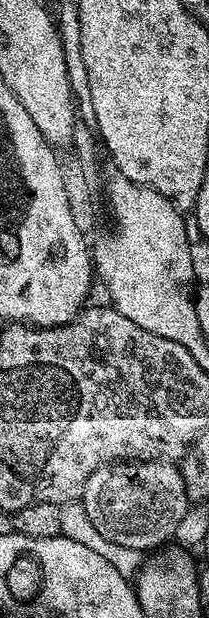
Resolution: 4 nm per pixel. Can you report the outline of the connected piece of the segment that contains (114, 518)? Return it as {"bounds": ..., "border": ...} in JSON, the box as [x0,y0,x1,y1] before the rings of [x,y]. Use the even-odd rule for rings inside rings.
{"bounds":[81,461,189,553],"border":[[[120,461],[100,467],[89,477],[81,502],[87,514],[86,520],[96,526],[108,544],[125,545],[125,549],[144,553],[162,548],[168,542],[166,539],[182,525],[189,508],[185,481],[178,466],[171,461]]]}

